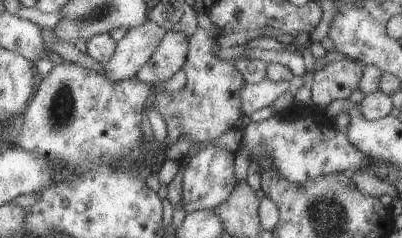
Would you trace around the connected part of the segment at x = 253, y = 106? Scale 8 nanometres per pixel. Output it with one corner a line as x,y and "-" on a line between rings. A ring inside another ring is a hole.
267,77
255,84
246,83
241,90
241,111
248,117
255,110
270,105
289,86
287,81
273,81

